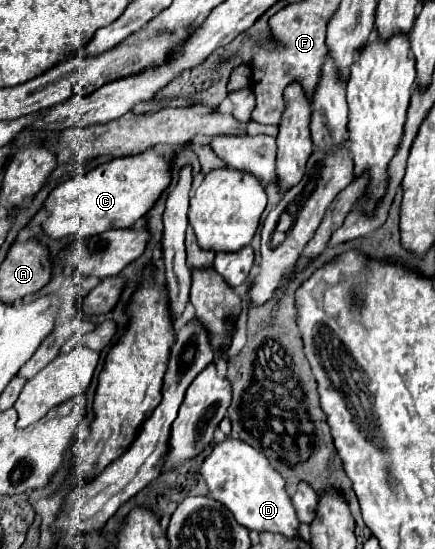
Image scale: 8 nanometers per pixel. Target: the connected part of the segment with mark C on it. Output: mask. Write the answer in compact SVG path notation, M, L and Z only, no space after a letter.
M149 149L133 157L117 157L86 174L77 174L57 185L43 203L47 219L41 223L45 235L59 239L67 235L91 237L109 229L127 229L141 219L169 185L169 161Z

